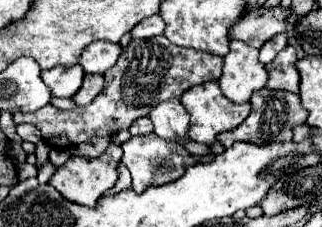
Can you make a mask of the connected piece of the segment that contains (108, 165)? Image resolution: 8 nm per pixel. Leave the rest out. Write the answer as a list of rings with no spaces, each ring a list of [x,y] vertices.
[[[120,132],[120,140],[112,140],[108,146],[106,152],[98,158],[82,158],[82,156],[70,156],[70,160],[66,160],[58,170],[56,174],[50,178],[50,184],[64,196],[68,198],[70,202],[76,202],[76,204],[82,204],[82,206],[88,206],[88,208],[94,208],[98,198],[116,184],[118,180],[118,164],[122,157],[122,150],[120,150],[120,142],[131,138],[131,134],[128,132]]]

